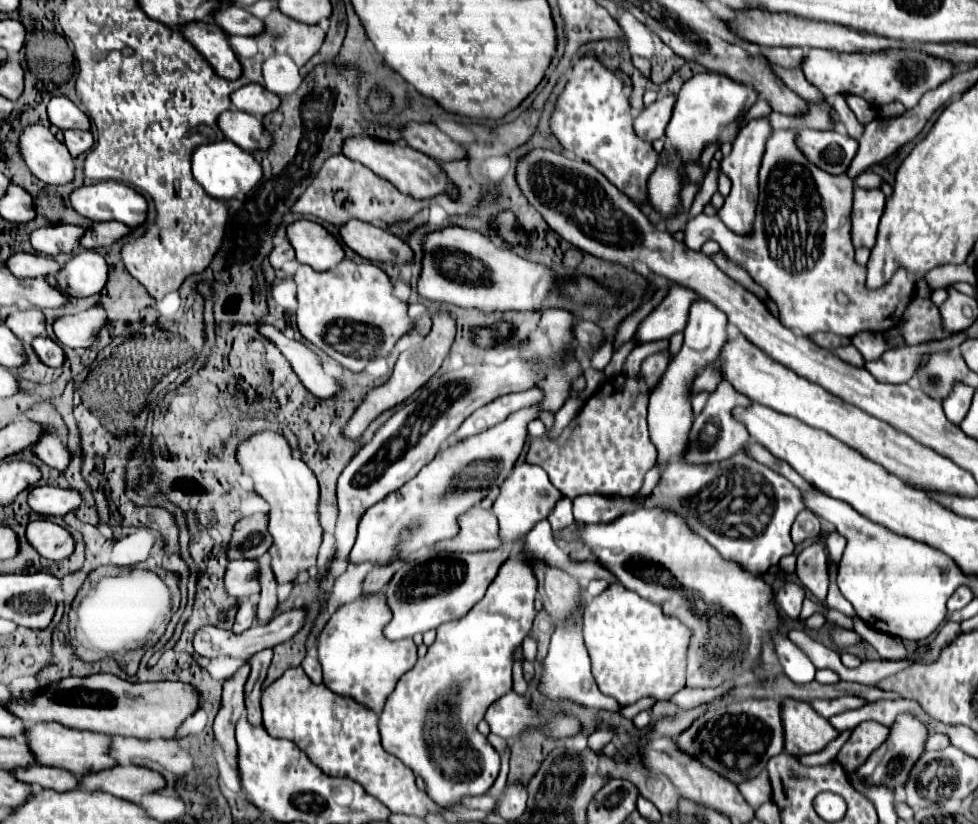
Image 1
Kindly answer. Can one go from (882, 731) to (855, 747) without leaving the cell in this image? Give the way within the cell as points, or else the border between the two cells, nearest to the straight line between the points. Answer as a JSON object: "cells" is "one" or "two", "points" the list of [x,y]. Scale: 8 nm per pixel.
{"cells":"one","points":[[876,742]]}

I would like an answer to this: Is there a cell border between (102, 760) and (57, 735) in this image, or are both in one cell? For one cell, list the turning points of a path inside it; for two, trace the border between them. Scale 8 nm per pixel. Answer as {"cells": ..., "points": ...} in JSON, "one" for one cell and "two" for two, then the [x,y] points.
{"cells":"one","points":[[78,759]]}

